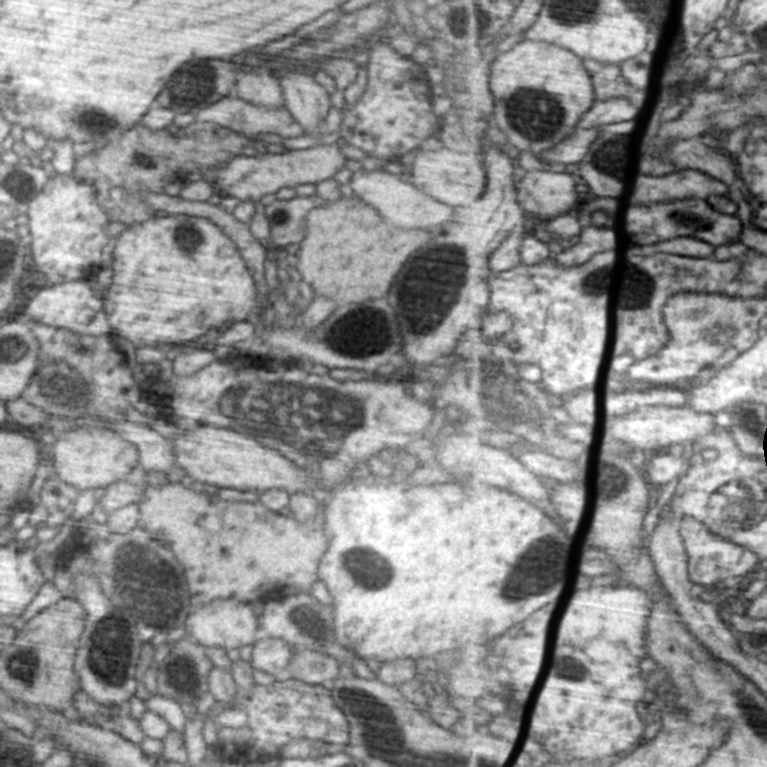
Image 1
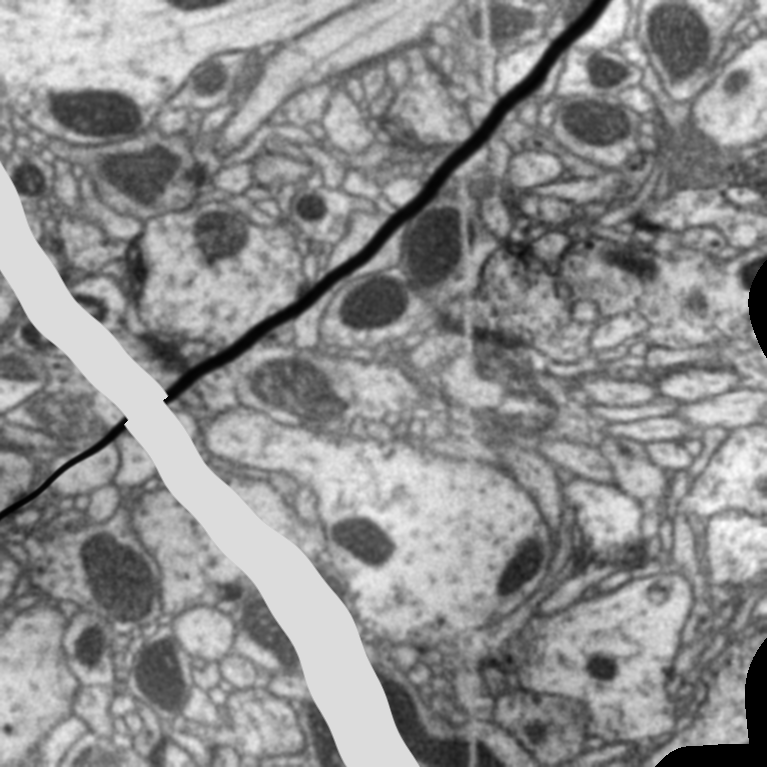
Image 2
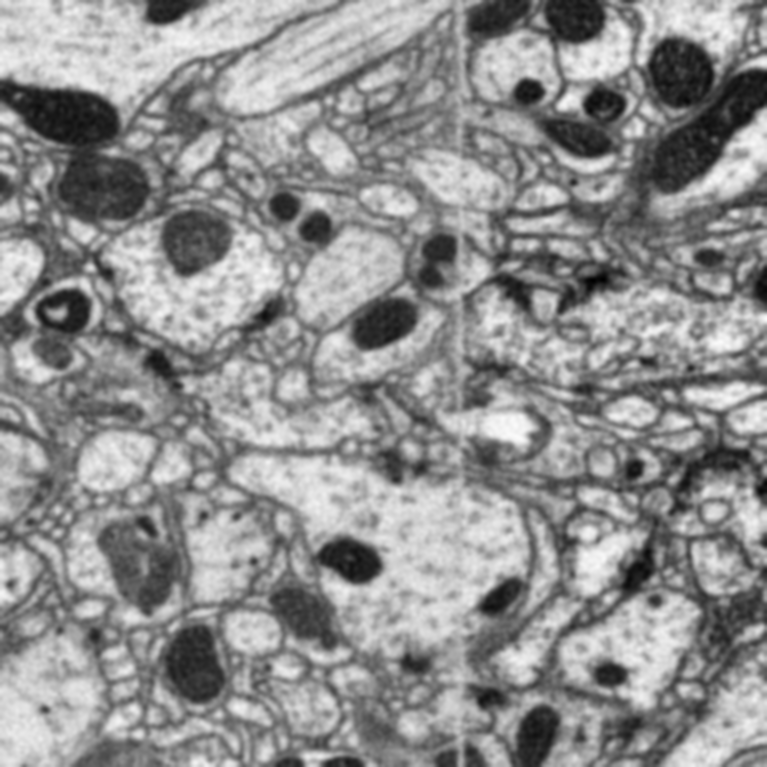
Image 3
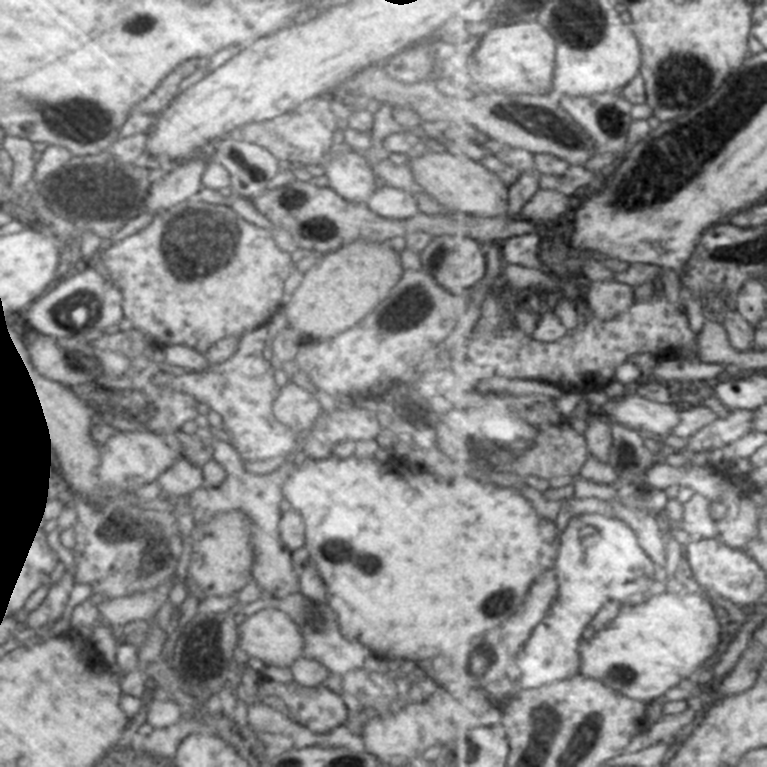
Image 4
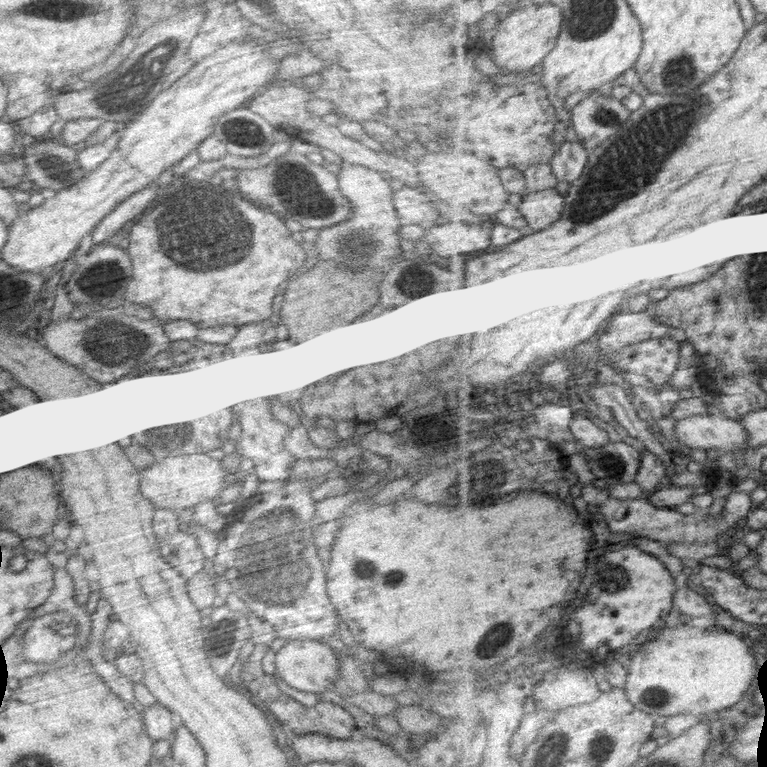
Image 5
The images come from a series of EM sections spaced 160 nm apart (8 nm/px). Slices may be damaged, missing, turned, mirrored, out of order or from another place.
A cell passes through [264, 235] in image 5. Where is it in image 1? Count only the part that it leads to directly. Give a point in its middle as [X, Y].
[175, 277]

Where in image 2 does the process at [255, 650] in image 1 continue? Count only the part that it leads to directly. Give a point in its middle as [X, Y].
[237, 673]

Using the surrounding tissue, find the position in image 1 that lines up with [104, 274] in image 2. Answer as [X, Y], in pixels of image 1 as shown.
[80, 276]

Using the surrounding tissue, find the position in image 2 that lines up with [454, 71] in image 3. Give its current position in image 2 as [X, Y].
[481, 75]

